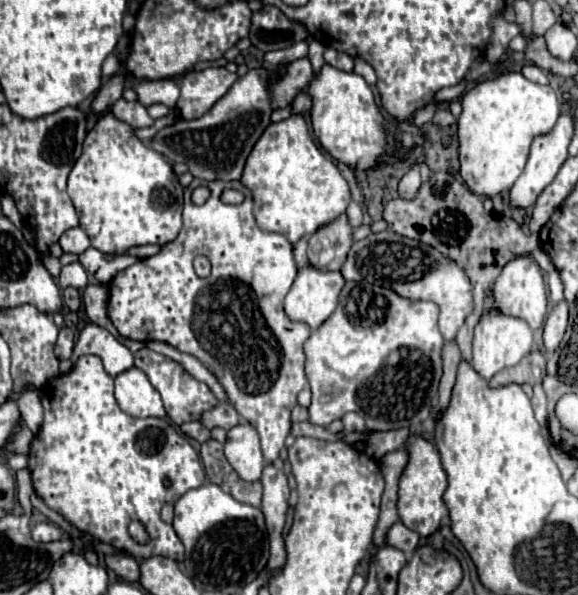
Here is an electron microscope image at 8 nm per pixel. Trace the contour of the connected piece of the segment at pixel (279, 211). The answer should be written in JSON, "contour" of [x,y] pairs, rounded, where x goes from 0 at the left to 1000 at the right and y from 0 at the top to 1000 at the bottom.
{"contour":[[[505,193],[484,207],[464,210],[464,217],[453,224],[446,240],[439,244],[419,301],[415,301],[439,331],[439,365],[450,385],[474,388],[491,395],[505,412],[516,408],[522,398],[543,395],[557,378],[567,378],[571,371],[581,371],[609,338],[606,314],[585,281],[574,274],[571,264],[564,264],[550,247],[533,220],[533,210],[522,193]]]}

